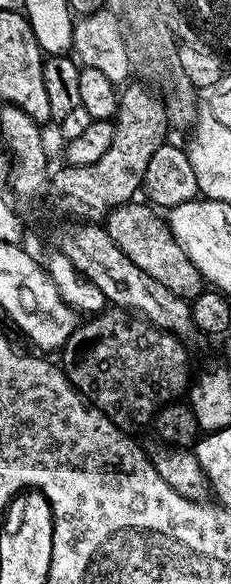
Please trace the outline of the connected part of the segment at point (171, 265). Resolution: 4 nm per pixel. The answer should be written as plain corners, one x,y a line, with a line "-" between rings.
133,199
126,205
119,205
108,214
106,228
110,239
118,243
122,255
127,255
132,262
138,263
138,267
142,267
146,275
158,279
162,287
170,287
174,295
191,299
203,293
206,288
204,276
200,274
198,267
194,267
186,251
182,251
182,247
174,239
174,235
168,229
167,220
161,214
159,217
156,214
159,212
151,204
139,205
138,202
139,200

